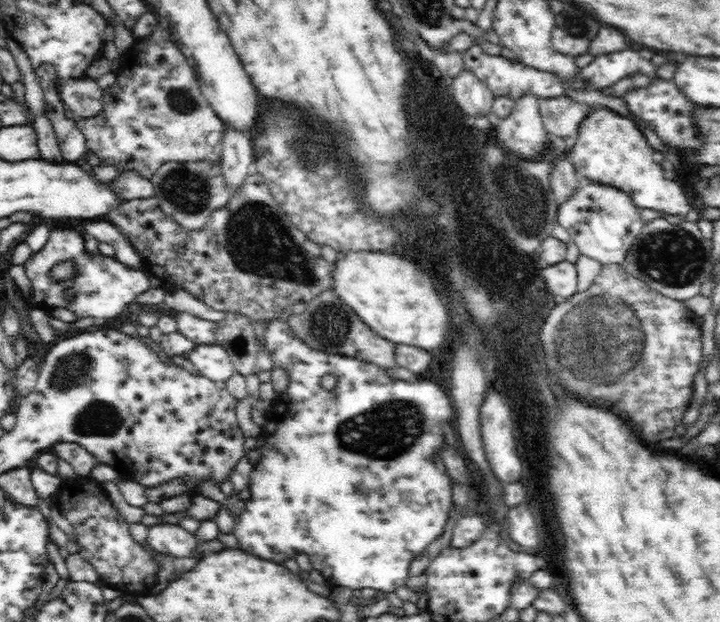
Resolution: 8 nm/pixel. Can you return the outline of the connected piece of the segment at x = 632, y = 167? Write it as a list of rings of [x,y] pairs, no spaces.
[[[608,108],[590,109],[579,125],[578,134],[570,142],[567,160],[574,164],[582,178],[596,184],[616,188],[630,196],[638,208],[652,208],[661,213],[684,216],[690,212],[686,192],[665,176],[664,169],[654,162],[654,150],[634,120]]]

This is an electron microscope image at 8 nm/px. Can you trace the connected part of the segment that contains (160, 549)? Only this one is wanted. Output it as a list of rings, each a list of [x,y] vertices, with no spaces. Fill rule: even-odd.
[[[158,523],[149,527],[147,541],[153,552],[186,558],[192,556],[199,540],[178,524]]]

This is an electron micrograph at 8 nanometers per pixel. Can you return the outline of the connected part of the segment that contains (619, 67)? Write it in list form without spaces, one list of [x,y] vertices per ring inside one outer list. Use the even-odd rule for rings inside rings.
[[[626,48],[622,52],[602,54],[587,66],[581,68],[581,76],[593,89],[608,89],[624,76],[641,72],[651,79],[659,78],[653,63],[642,58],[638,52]]]

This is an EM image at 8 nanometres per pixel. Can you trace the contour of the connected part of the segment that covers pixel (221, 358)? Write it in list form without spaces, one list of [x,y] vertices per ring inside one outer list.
[[[198,344],[186,357],[202,376],[218,382],[226,382],[237,373],[227,350],[217,344]]]

